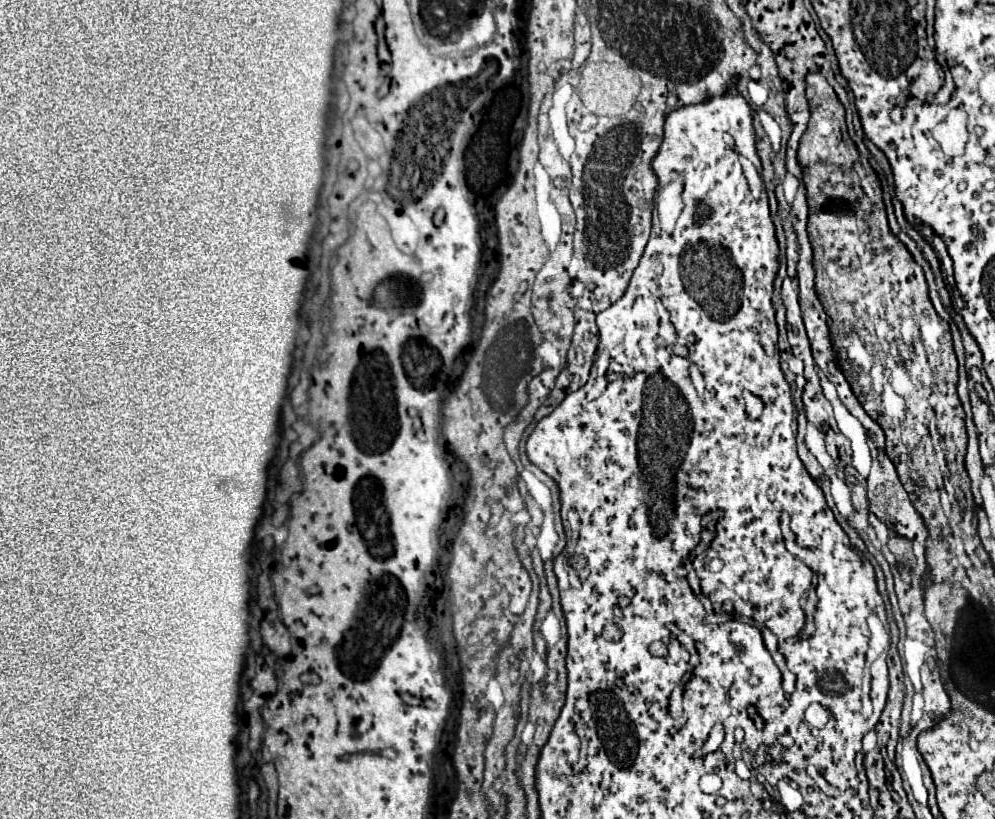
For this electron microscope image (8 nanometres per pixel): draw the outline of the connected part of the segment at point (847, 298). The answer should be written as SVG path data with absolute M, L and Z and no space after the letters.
M822 74L806 76L806 98L810 102L810 122L800 138L798 160L804 168L810 206L808 236L814 250L816 292L828 314L836 360L868 416L888 432L900 424L900 416L964 416L956 394L958 362L948 322L936 314L928 298L920 264L888 226L878 178L866 176L856 144L842 134L842 124L846 124L844 106Z

